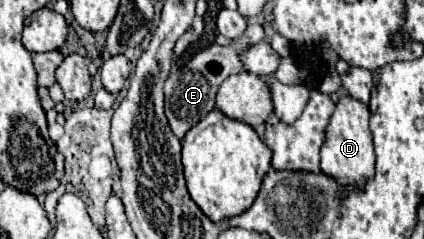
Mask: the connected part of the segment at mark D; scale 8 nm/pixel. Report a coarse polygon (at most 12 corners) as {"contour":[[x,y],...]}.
{"contour":[[336,101],[320,169],[346,191],[374,173],[370,111]]}

